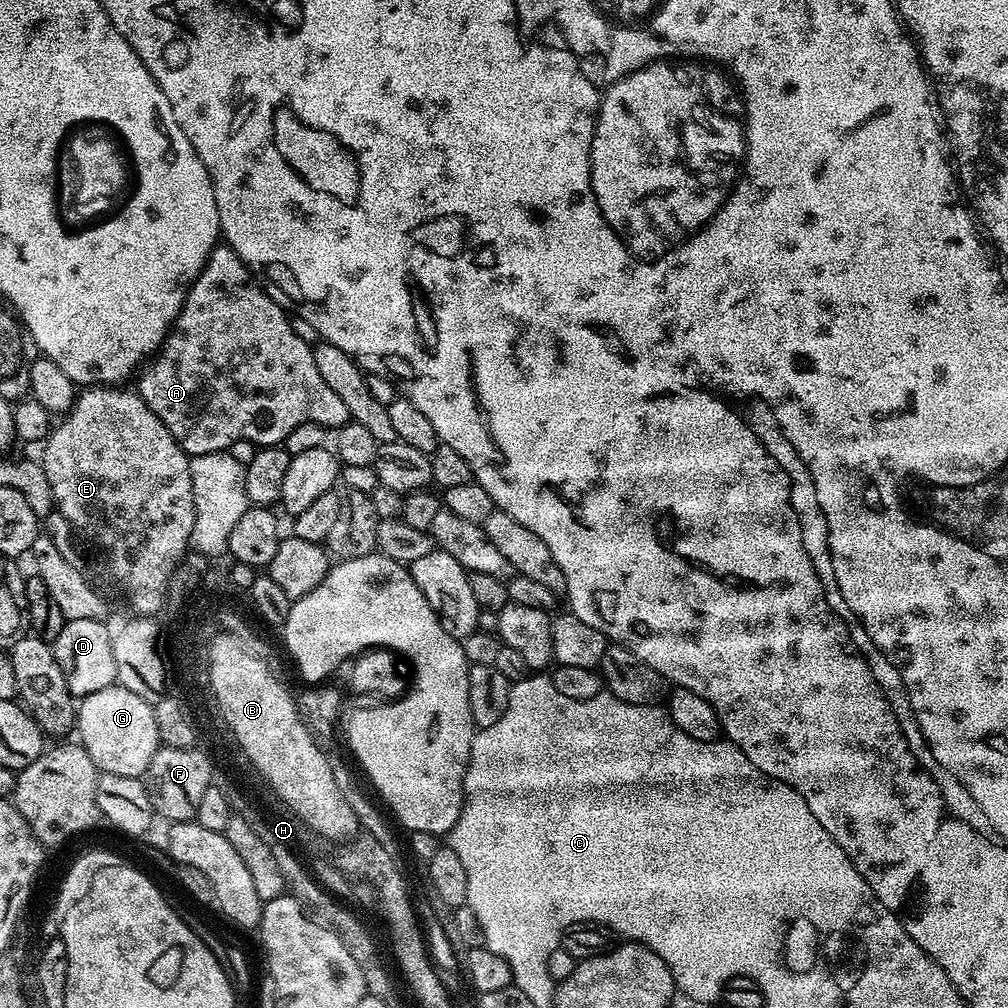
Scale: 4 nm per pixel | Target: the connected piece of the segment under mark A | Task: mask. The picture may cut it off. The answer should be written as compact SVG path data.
M227 242L217 243L204 269L184 295L184 305L168 329L164 343L150 362L139 369L140 381L134 384L135 391L189 457L225 451L239 440L248 440L257 446L276 446L294 426L307 420L321 424L325 430L335 430L350 419L346 402L318 374L312 357L313 345L292 329L285 305L270 299L253 280L236 251Z

